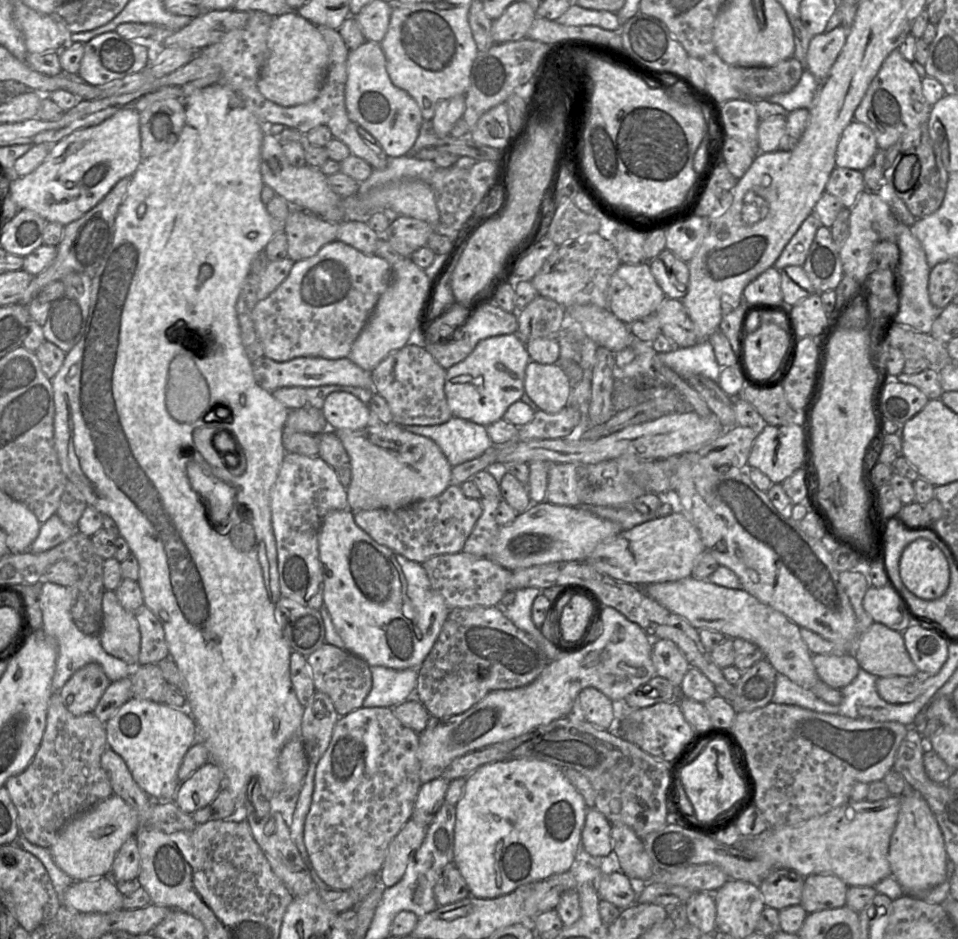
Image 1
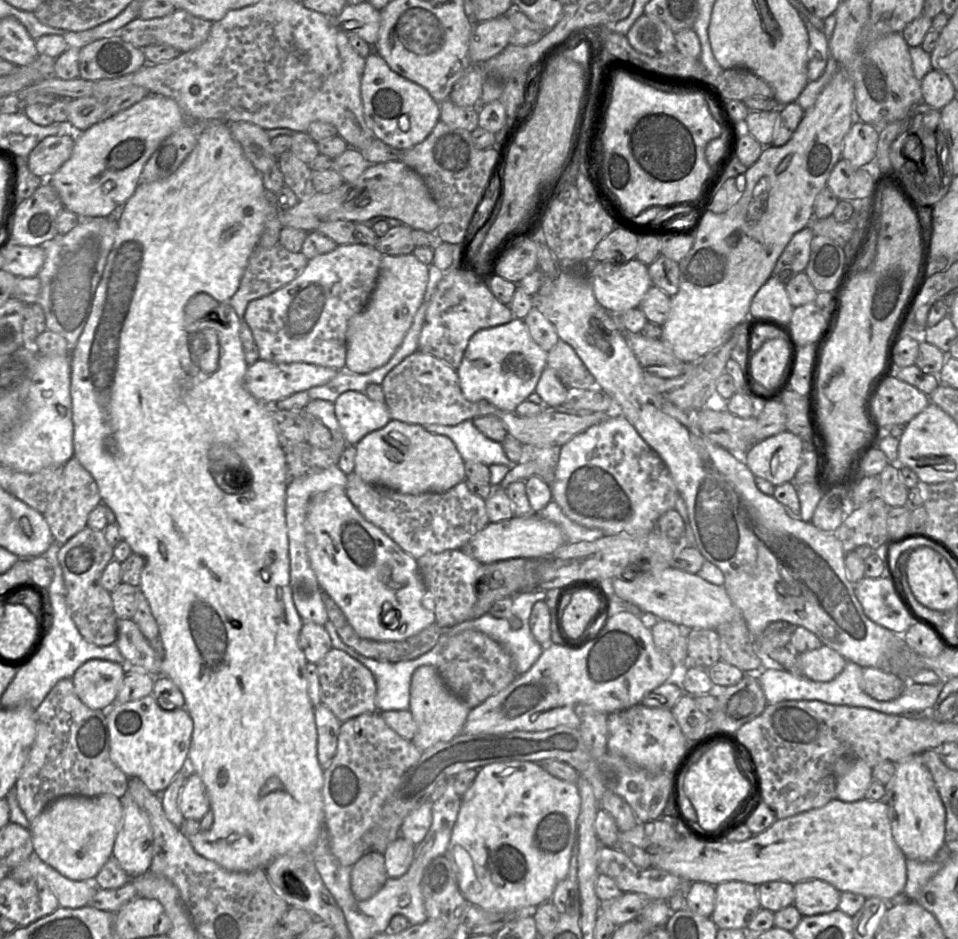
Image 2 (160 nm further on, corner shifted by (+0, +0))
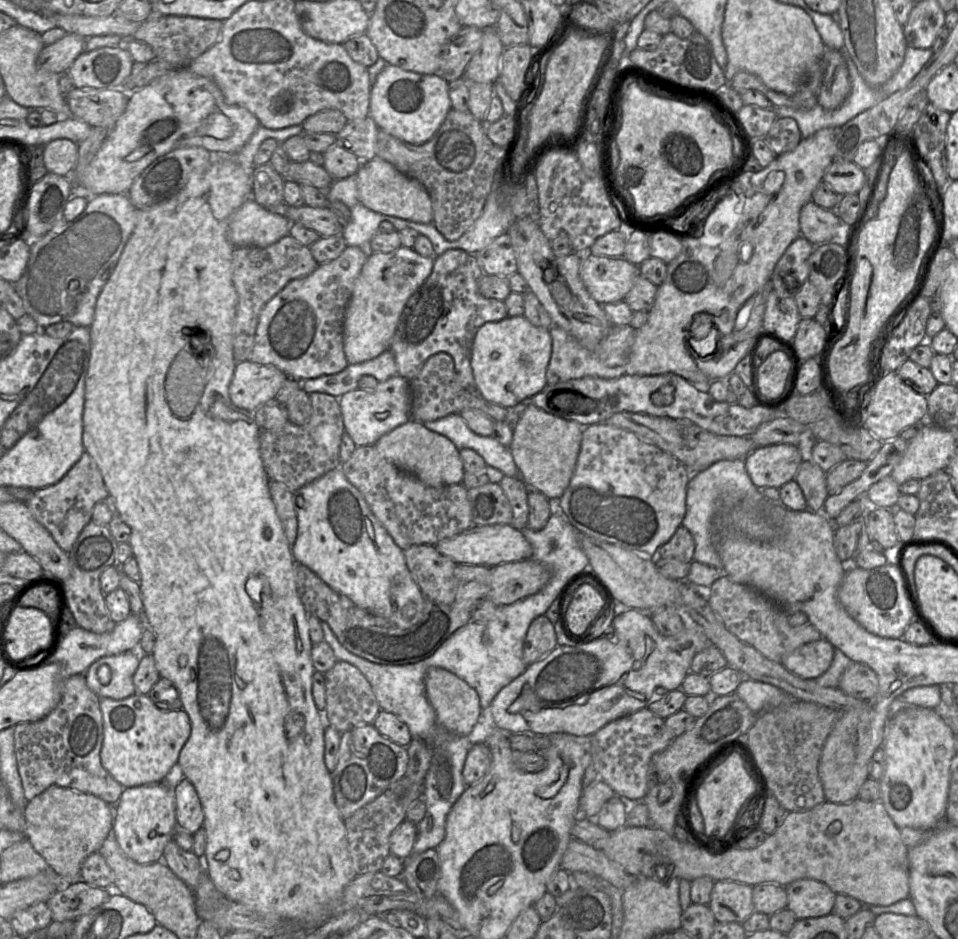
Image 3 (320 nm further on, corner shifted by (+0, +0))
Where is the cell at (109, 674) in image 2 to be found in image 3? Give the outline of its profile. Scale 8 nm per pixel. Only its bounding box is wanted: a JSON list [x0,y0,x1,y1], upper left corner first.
[82,651,140,700]

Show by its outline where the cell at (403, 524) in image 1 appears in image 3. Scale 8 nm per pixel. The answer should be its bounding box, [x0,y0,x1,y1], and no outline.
[340,445,474,550]

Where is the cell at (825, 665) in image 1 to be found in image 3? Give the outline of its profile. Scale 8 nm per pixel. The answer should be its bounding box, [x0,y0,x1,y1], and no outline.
[781,639,835,679]

